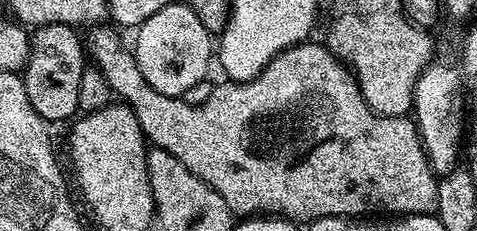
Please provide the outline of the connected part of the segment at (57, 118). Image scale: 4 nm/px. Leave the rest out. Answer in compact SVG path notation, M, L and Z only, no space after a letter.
M50 23L35 28L30 35L28 61L22 68L26 97L30 97L34 113L41 115L49 125L71 120L80 111L78 85L86 66L86 45L76 31L70 23Z

